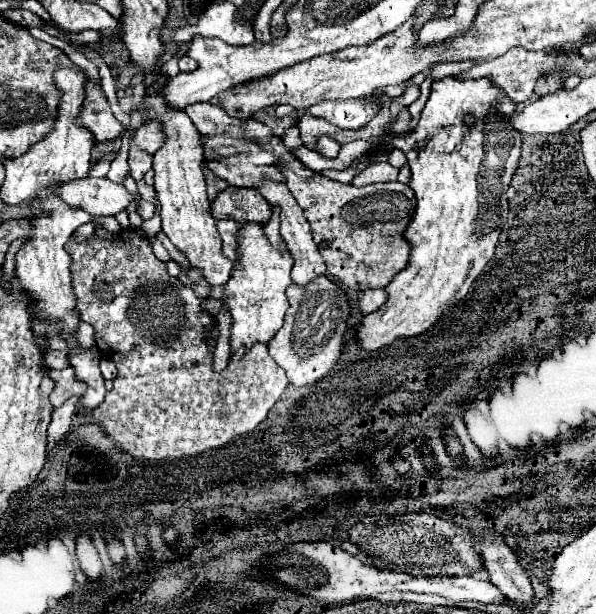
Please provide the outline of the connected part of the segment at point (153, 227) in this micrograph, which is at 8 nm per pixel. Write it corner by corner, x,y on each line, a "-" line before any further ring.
156,204
157,215
149,220
145,220
141,225
141,231
148,238
154,237
158,232
161,231
161,218
159,216
160,204

